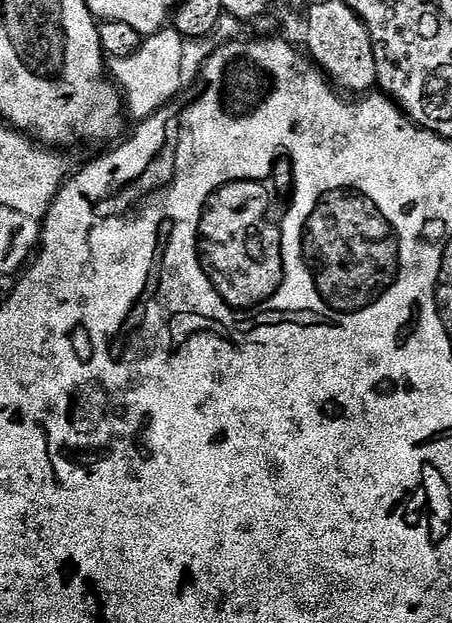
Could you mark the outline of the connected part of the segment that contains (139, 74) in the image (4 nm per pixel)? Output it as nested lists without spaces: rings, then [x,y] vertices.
[[[164,28],[158,34],[148,37],[139,51],[129,58],[120,58],[110,67],[109,74],[114,85],[121,91],[125,110],[135,120],[154,117],[167,108],[178,94],[181,94],[181,58],[185,40],[173,28]]]

